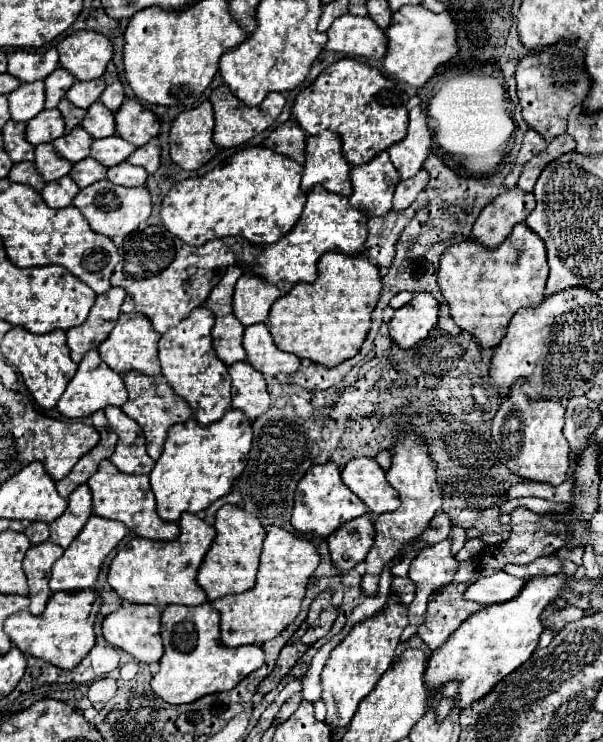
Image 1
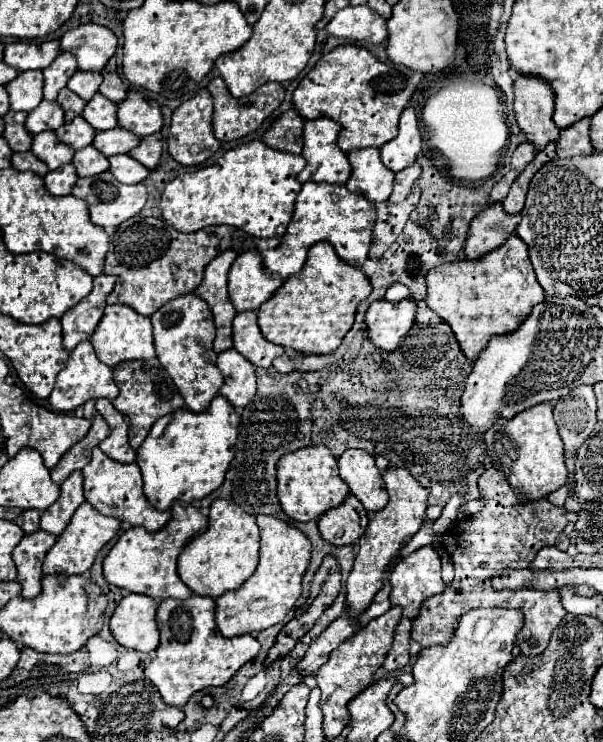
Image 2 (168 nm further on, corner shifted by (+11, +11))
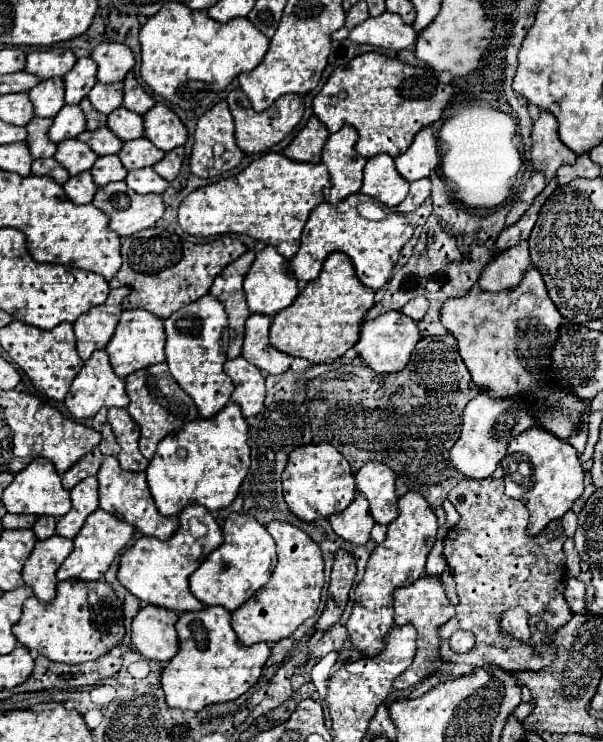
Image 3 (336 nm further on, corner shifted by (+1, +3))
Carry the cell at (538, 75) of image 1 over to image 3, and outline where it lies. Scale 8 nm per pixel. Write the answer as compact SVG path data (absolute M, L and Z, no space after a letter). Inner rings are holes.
M540 112L532 128L532 164L536 172L546 176L546 184L564 164L574 164L576 156L558 138L558 126L550 112Z

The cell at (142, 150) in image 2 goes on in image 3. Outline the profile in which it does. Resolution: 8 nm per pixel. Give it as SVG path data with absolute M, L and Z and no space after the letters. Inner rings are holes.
M176 148L176 150L166 152L164 160L160 160L160 164L154 164L152 168L154 168L164 180L172 182L172 180L178 176L178 172L180 172L182 162L184 162L184 148Z

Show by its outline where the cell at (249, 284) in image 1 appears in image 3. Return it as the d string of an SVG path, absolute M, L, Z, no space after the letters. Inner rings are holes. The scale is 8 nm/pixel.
M266 246L256 254L256 260L252 262L244 278L244 292L246 292L250 312L262 312L274 316L276 312L288 308L300 290L298 290L298 280L292 276L288 268L288 260L282 254L278 254L278 250L274 250L272 246Z

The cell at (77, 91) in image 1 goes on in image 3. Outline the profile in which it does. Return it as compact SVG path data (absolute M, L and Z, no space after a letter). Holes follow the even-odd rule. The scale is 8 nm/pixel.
M98 82L90 94L88 94L90 102L94 104L94 108L102 114L110 114L112 110L122 106L122 82L116 84L102 84Z

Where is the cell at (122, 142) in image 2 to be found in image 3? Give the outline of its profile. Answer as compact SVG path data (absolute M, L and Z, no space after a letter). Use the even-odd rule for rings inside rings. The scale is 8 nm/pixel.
M138 138L138 140L124 142L118 156L128 170L136 170L136 168L158 164L164 158L164 152L156 148L148 138Z

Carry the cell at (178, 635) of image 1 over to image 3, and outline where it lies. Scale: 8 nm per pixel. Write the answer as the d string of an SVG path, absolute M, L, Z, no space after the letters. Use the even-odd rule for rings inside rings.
M208 606L200 612L184 612L176 624L176 632L180 638L180 650L178 654L168 662L168 666L162 670L162 690L166 696L166 702L170 708L180 710L192 710L198 712L210 704L236 700L242 696L250 686L254 686L260 678L260 672L270 656L270 648L260 642L254 646L244 646L238 642L232 626L230 626L230 612L222 606Z

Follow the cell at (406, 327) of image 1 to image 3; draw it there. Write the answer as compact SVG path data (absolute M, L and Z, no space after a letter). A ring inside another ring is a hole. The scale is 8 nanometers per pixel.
M386 312L374 320L364 320L362 328L360 328L360 340L356 342L354 350L358 354L358 358L374 372L378 374L394 374L400 372L408 360L410 354L416 346L416 342L420 340L418 334L418 326L412 318L408 318L402 312Z

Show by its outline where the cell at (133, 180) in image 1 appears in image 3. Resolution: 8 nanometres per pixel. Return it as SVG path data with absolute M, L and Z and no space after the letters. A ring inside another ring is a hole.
M152 168L130 170L126 176L126 184L138 194L162 194L168 188L168 182L162 176L158 176Z

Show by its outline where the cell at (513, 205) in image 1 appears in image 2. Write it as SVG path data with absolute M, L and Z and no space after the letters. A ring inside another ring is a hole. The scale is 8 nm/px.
M488 204L488 208L484 208L484 212L480 212L480 216L476 216L476 220L470 224L468 240L464 244L466 258L478 258L502 246L518 222L520 218L510 218L502 204Z

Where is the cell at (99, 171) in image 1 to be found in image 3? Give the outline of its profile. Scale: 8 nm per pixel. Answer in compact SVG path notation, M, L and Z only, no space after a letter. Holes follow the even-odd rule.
M102 156L102 158L98 158L90 172L92 172L94 182L98 186L106 186L110 182L124 180L126 174L128 174L128 170L122 166L122 162L118 160L118 156Z

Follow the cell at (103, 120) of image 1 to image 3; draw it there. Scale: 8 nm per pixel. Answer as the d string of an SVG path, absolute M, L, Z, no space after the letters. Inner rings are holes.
M118 108L108 116L108 128L124 142L144 136L144 118L126 108Z

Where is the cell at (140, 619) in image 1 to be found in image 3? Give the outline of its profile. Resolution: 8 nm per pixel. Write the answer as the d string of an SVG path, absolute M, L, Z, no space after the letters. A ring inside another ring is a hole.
M144 606L132 620L132 646L148 660L168 662L178 652L174 624L180 612L160 606Z

